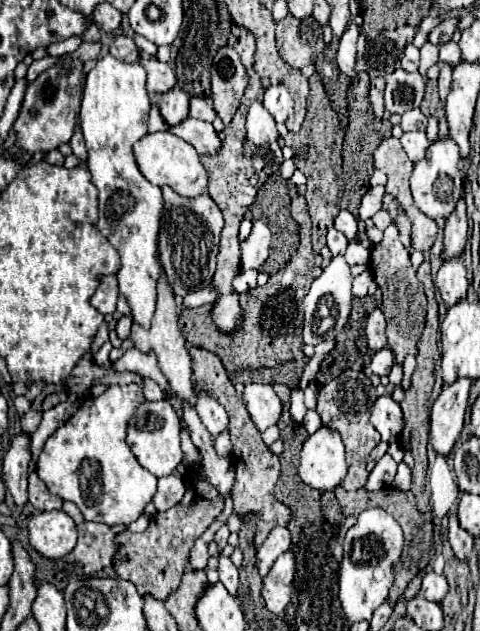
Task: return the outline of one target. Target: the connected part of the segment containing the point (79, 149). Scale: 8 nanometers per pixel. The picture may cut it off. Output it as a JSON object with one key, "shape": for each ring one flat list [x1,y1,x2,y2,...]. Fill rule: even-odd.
{"shape":[[76,126,76,134,74,134,72,140,70,140,70,148,72,148,72,154,80,160,80,166,86,168,86,162,88,162,88,150,86,150,86,146,84,146,84,138,82,138,82,132,80,132,78,126]]}

